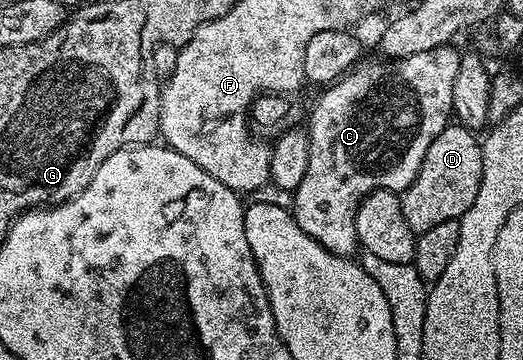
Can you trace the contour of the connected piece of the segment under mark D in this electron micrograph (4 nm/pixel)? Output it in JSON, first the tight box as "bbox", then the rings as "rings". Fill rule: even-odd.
{"bbox":[399,123,482,235],"rings":[[[461,123],[448,124],[441,133],[426,147],[426,155],[422,159],[422,167],[418,167],[418,175],[410,187],[399,194],[402,215],[412,232],[419,235],[430,231],[437,223],[446,223],[446,219],[459,219],[466,211],[470,211],[470,203],[474,203],[478,195],[478,187],[482,187],[482,151],[481,138],[472,129]]]}

